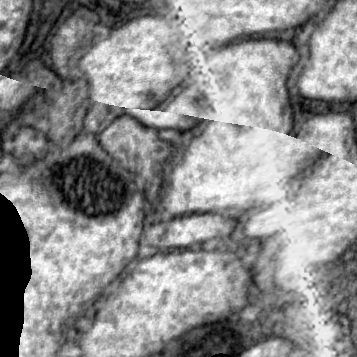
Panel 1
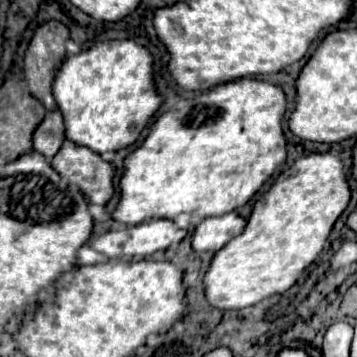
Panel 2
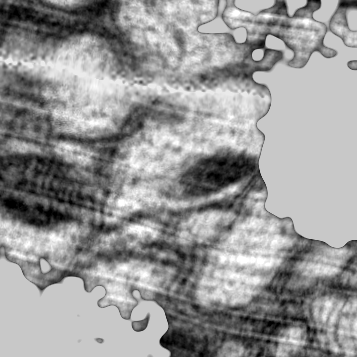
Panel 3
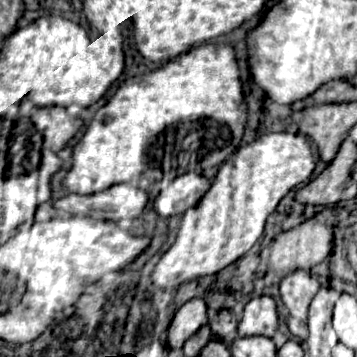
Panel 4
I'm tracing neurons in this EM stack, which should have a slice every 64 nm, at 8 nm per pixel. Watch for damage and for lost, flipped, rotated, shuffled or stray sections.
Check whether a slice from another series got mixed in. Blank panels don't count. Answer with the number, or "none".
none

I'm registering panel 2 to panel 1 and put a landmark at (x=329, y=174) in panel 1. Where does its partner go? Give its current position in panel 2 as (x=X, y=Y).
(x=290, y=198)

